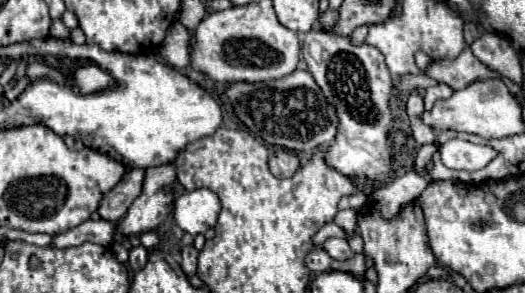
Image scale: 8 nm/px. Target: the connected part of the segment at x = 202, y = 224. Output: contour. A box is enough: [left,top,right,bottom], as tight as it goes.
[174,188,220,236]

